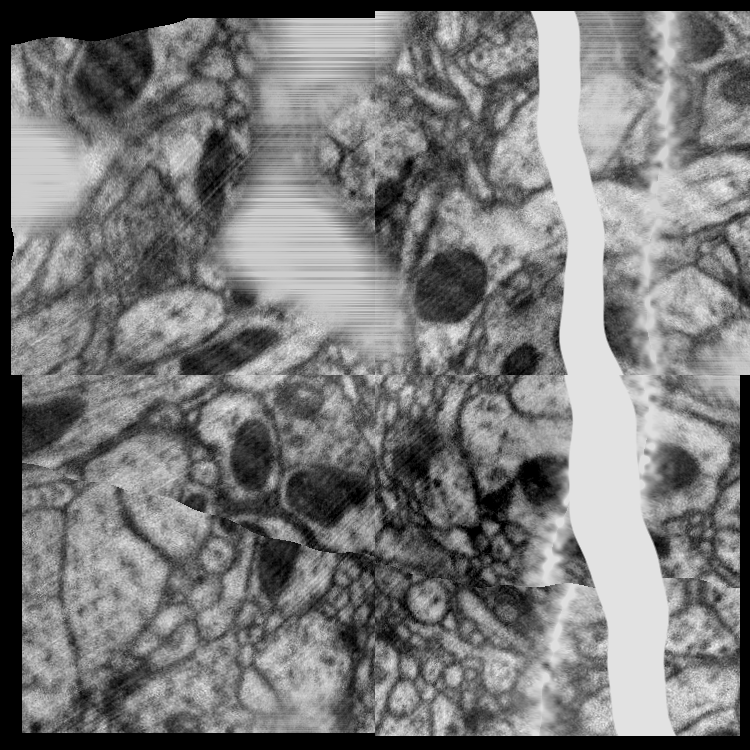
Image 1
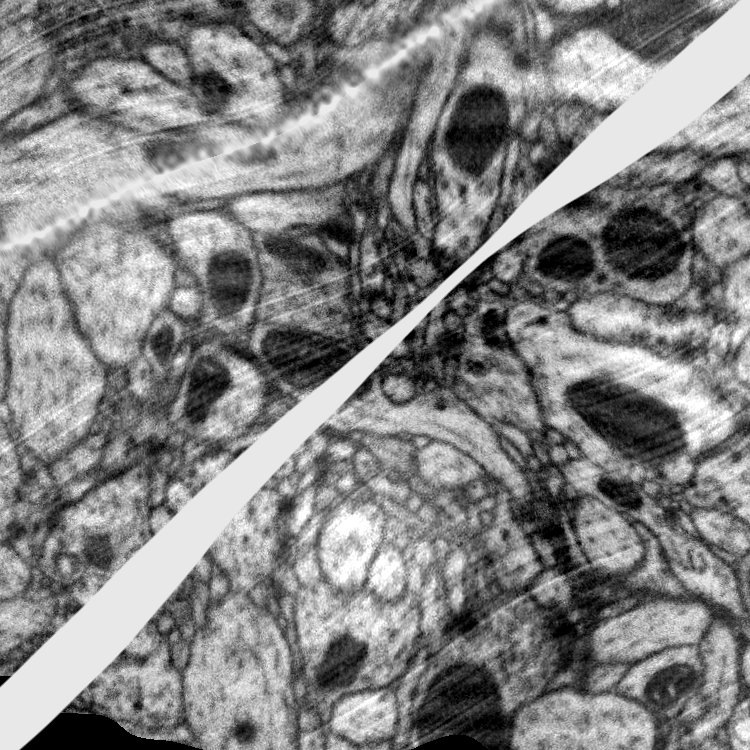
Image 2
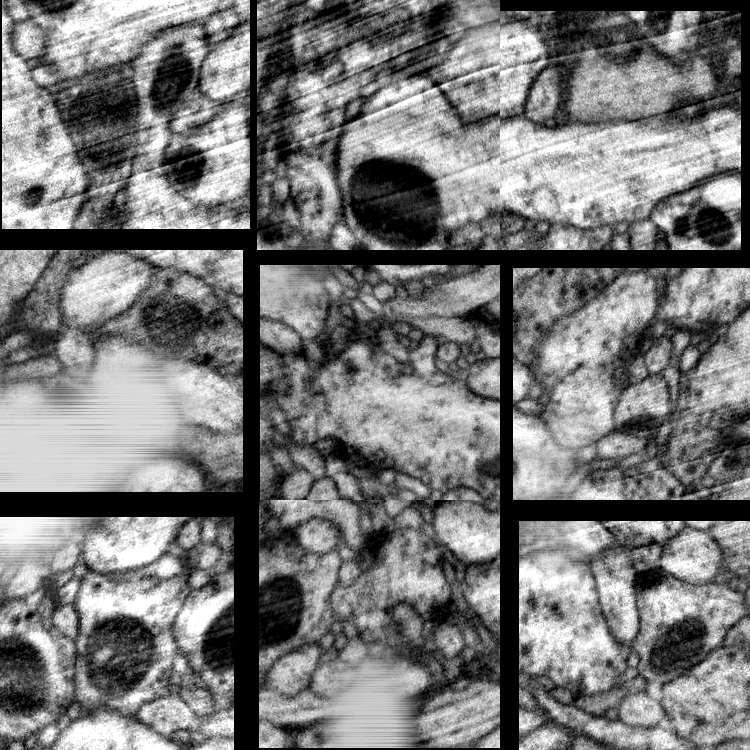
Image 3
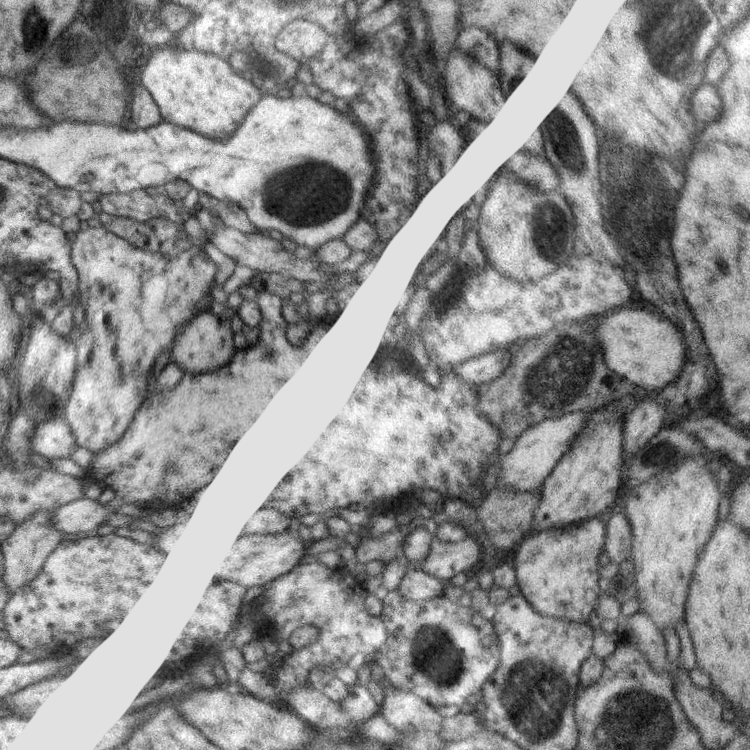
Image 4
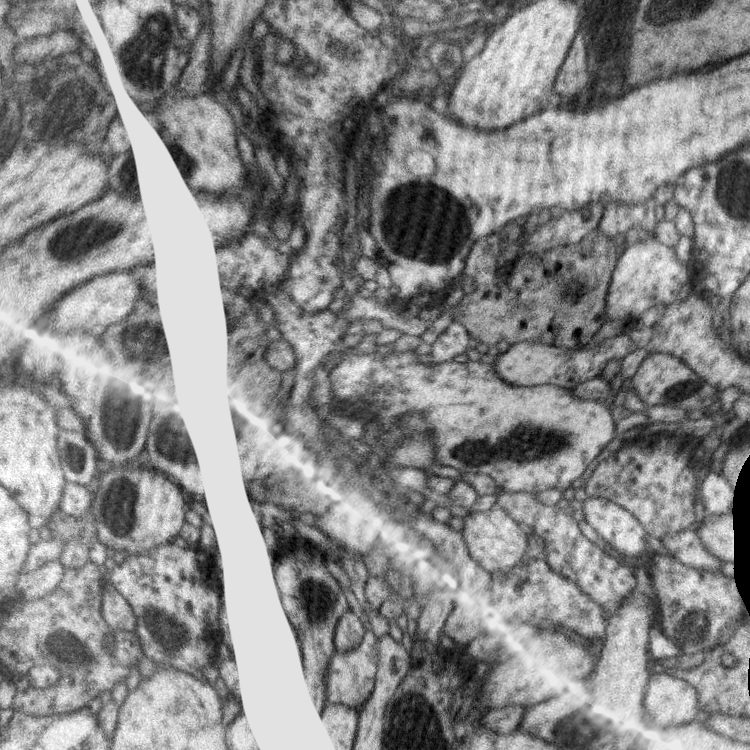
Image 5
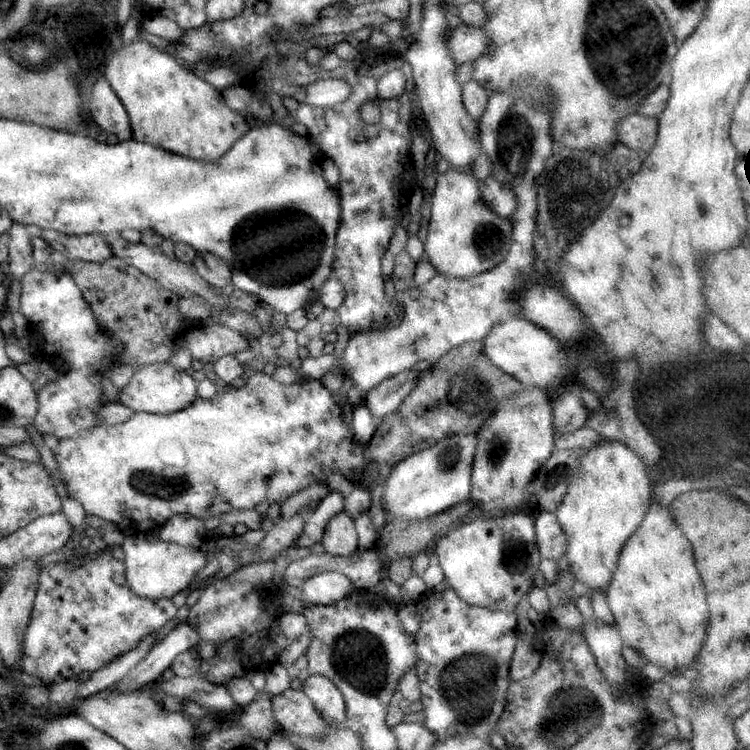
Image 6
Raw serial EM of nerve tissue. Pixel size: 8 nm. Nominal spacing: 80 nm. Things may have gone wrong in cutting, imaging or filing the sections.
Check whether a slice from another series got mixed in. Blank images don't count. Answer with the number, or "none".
none

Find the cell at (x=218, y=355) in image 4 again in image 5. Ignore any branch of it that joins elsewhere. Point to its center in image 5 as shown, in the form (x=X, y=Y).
(x=533, y=365)

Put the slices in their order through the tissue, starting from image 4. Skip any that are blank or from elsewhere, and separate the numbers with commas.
4, 3, 6, 5, 1, 2

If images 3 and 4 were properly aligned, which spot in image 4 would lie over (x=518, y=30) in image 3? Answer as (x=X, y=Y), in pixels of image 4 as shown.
(x=165, y=44)

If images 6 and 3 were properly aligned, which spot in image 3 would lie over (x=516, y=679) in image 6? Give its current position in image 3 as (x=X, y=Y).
(x=68, y=636)

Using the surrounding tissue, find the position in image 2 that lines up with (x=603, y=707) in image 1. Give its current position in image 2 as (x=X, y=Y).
(x=610, y=640)

